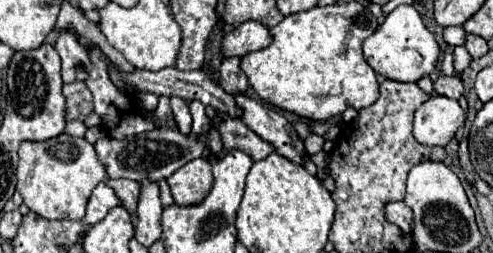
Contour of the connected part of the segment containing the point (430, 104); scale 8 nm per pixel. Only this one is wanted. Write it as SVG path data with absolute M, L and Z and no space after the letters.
M431 96L415 110L413 136L421 144L447 146L455 132L465 124L465 112L447 96Z

